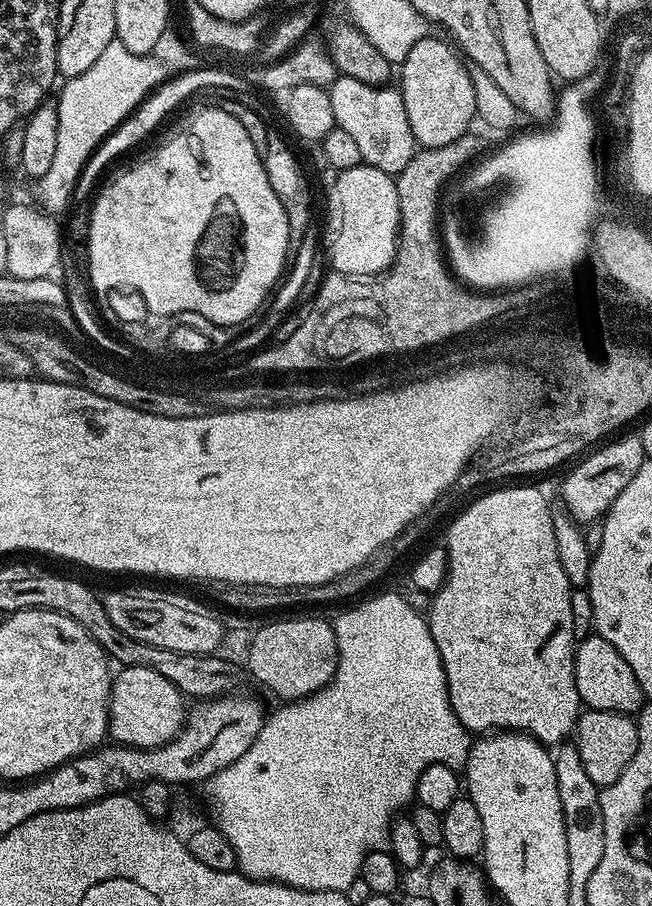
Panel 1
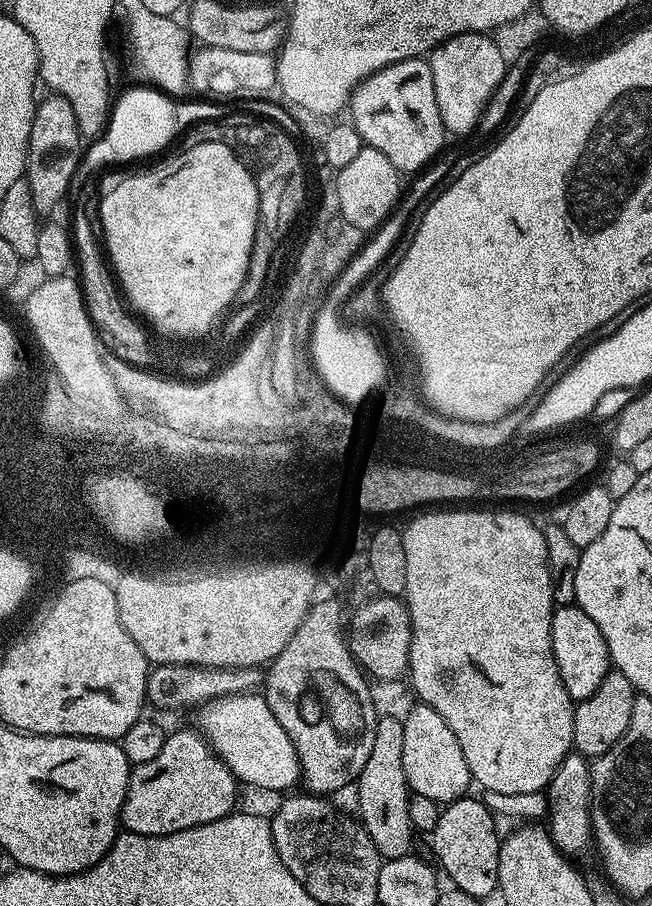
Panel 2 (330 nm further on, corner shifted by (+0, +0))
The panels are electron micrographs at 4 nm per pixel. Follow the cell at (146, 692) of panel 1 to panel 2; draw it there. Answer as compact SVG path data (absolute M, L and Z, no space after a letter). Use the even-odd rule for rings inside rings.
M248 692L244 696L214 699L200 705L198 715L200 735L241 785L260 786L281 793L295 789L292 787L297 786L301 773L299 758L290 736L279 725L263 695Z

